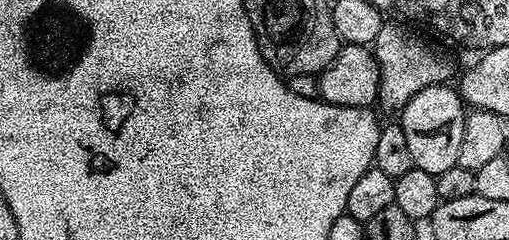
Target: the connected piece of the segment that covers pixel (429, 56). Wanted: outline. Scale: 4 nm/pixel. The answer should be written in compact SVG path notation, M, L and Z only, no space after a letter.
M386 20L373 43L380 75L377 105L378 108L393 113L400 112L417 91L450 82L455 69L455 63L445 48L425 39L404 20L398 20Z

